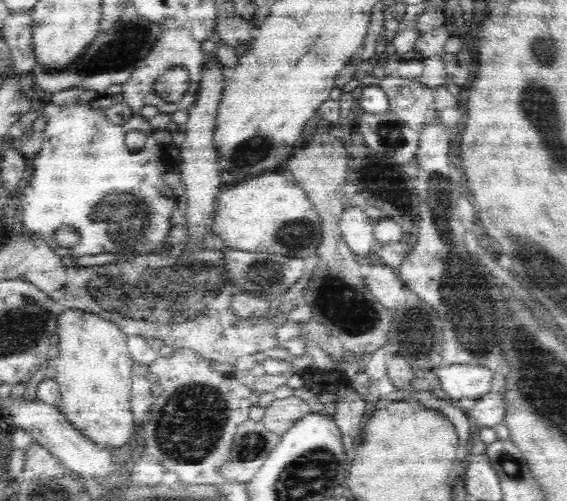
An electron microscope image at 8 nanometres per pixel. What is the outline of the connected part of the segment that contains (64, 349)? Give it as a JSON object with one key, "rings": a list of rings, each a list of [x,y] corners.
{"rings":[[[80,309],[64,310],[64,313],[58,317],[56,334],[58,335],[58,357],[52,360],[51,365],[56,372],[53,380],[60,388],[57,410],[74,428],[96,444],[107,448],[122,447],[128,443],[135,431],[134,415],[130,404],[133,359],[127,347],[128,336],[115,323]]]}

